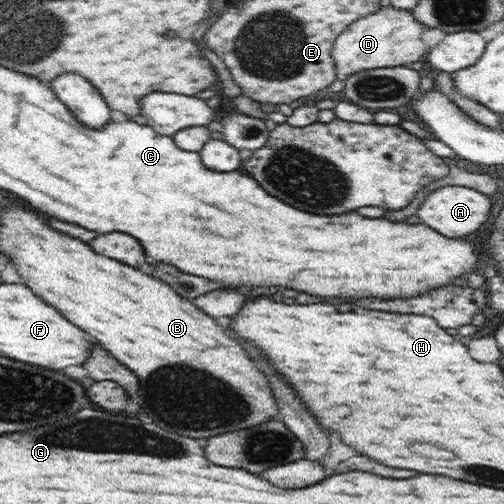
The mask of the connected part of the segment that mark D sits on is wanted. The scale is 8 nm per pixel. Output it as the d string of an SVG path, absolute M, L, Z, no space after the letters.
M392 4L359 18L338 36L334 44L332 59L336 66L336 80L346 82L348 75L360 70L402 66L424 60L426 44L422 35L426 30L427 26L418 22L412 11L397 9Z

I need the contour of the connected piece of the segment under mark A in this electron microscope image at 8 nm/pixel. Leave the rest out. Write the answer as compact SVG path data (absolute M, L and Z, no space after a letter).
M444 186L424 198L424 202L418 208L418 218L420 222L428 224L440 234L454 238L454 236L466 236L478 230L487 220L491 206L492 198L478 190L467 186Z

